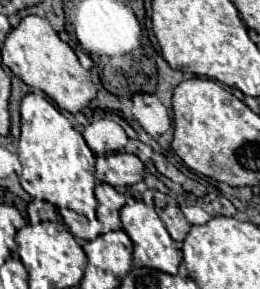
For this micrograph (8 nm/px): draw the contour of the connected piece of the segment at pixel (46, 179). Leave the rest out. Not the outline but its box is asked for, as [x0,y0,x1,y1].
[17,94,97,220]

